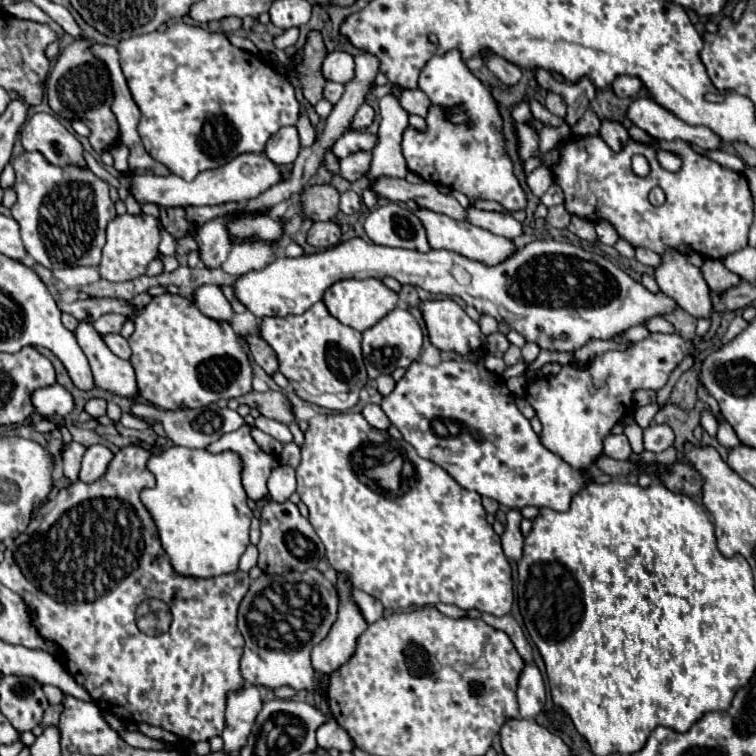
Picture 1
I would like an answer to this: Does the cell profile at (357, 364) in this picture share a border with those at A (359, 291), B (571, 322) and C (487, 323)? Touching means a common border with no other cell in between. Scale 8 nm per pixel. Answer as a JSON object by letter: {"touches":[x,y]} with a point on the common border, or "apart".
{"A":{"touches":[338,319]},"B":{"touches":[291,314]},"C":"apart"}

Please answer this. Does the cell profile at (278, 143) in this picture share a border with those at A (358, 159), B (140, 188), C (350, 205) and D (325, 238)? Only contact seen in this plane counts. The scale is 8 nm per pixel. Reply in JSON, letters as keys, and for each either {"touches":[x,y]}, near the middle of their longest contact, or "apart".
{"A":"apart","B":{"touches":[270,160]},"C":"apart","D":"apart"}

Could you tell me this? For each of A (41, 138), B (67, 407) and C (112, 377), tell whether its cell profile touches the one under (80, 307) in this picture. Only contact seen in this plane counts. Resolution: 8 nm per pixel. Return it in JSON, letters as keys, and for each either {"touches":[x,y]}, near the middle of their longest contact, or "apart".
{"A":"apart","B":"apart","C":{"touches":[85,321]}}

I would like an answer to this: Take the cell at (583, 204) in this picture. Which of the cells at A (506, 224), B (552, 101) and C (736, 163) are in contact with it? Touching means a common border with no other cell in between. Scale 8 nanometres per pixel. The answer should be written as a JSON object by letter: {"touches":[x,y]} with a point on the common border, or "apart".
{"A":"apart","B":"apart","C":{"touches":[722,165]}}

